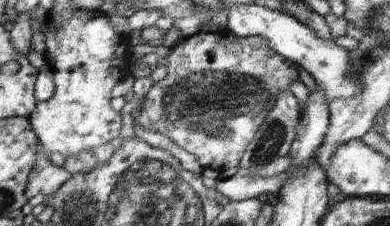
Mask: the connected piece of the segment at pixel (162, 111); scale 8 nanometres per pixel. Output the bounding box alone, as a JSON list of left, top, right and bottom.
[135,29,299,172]

